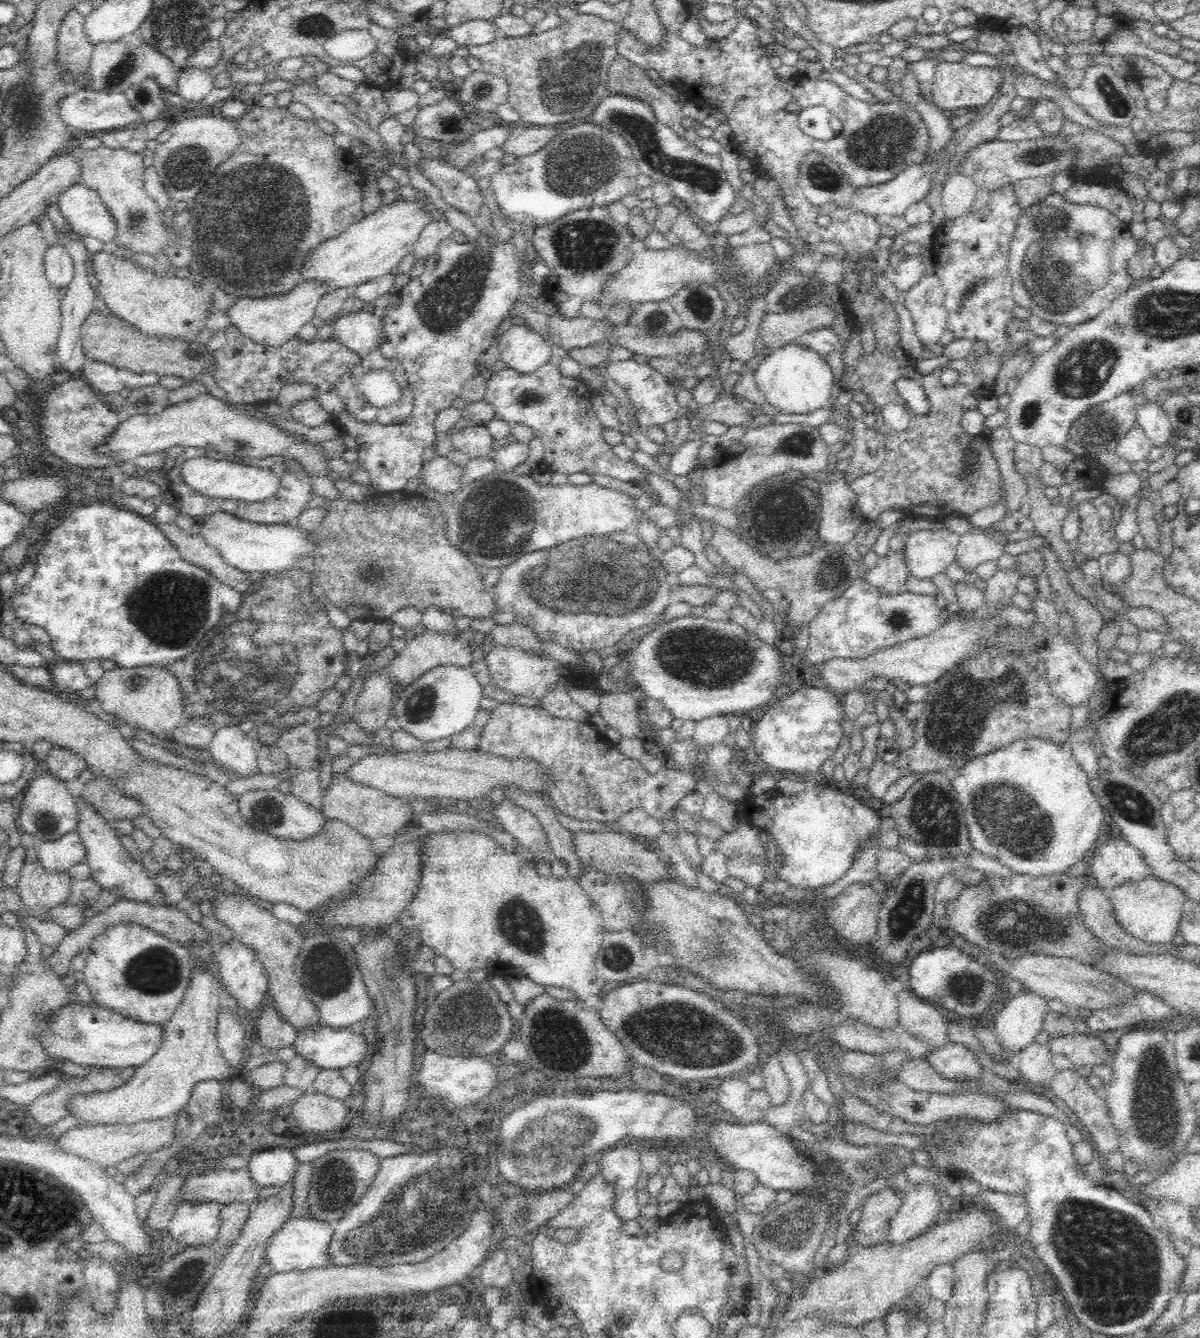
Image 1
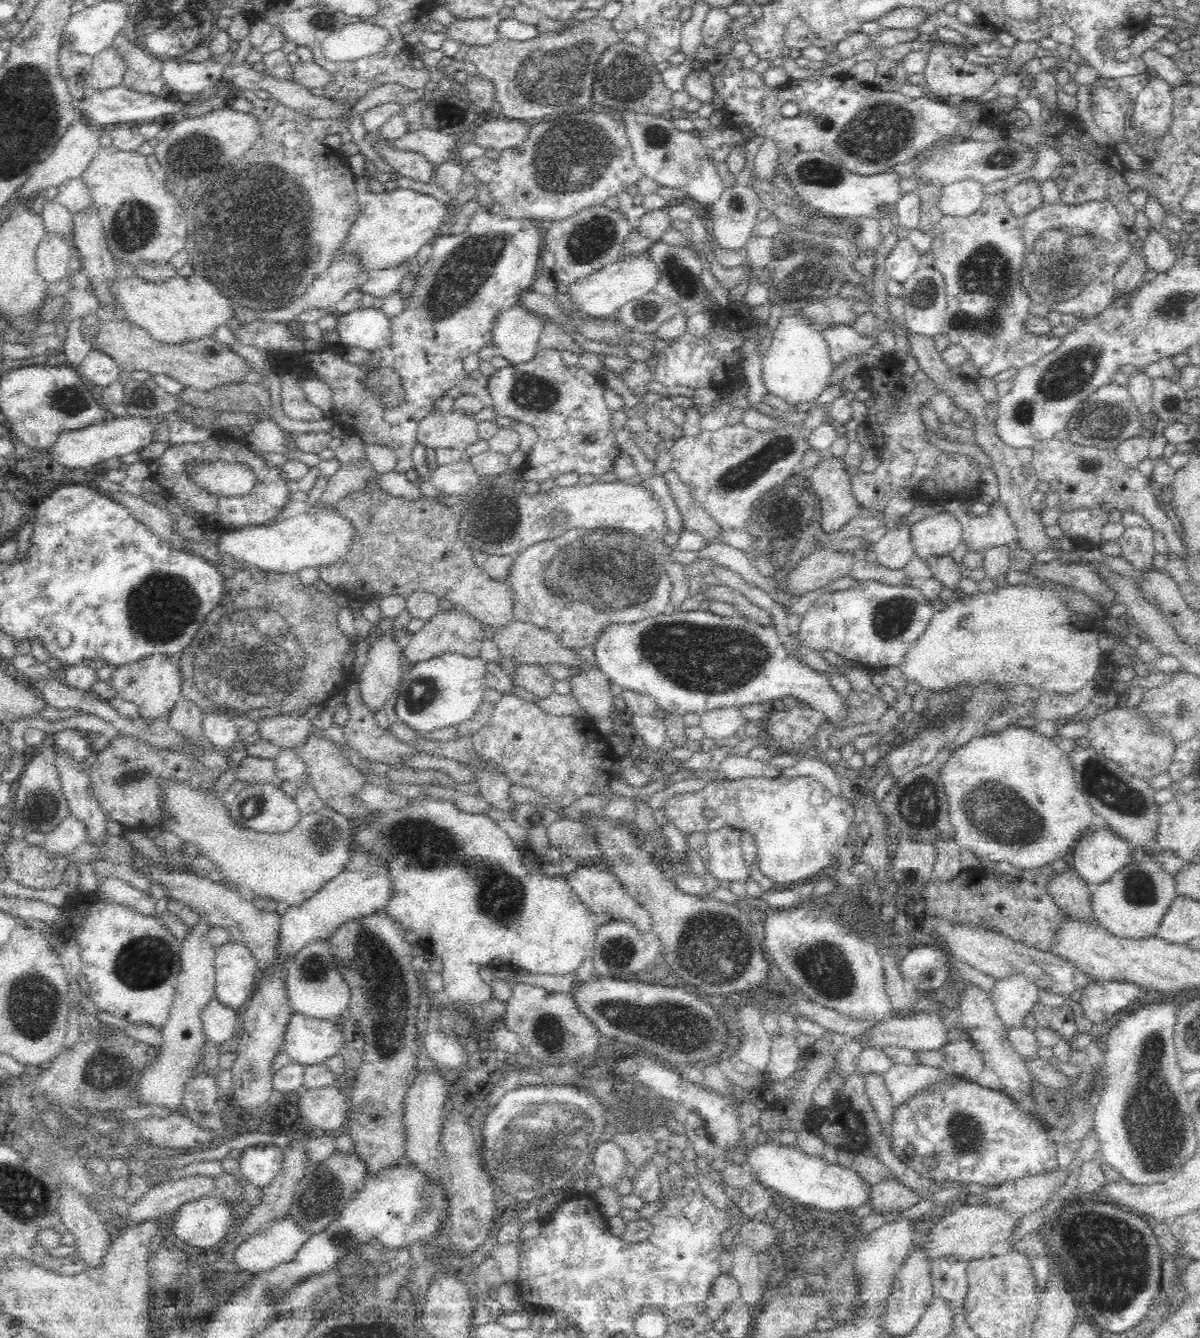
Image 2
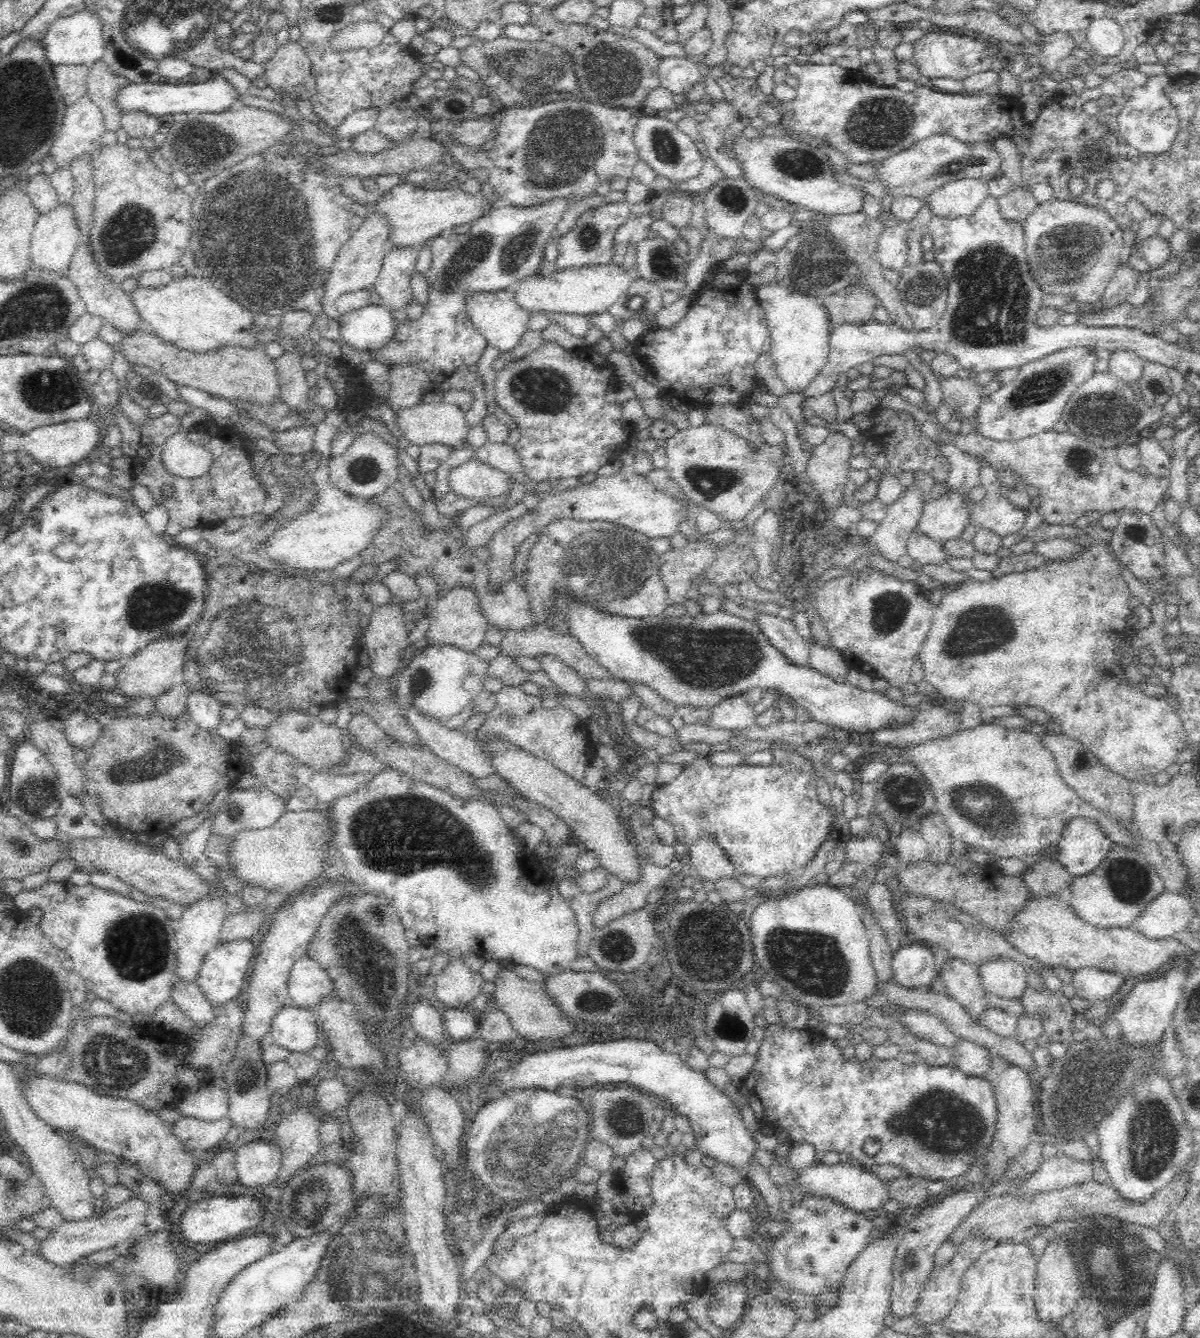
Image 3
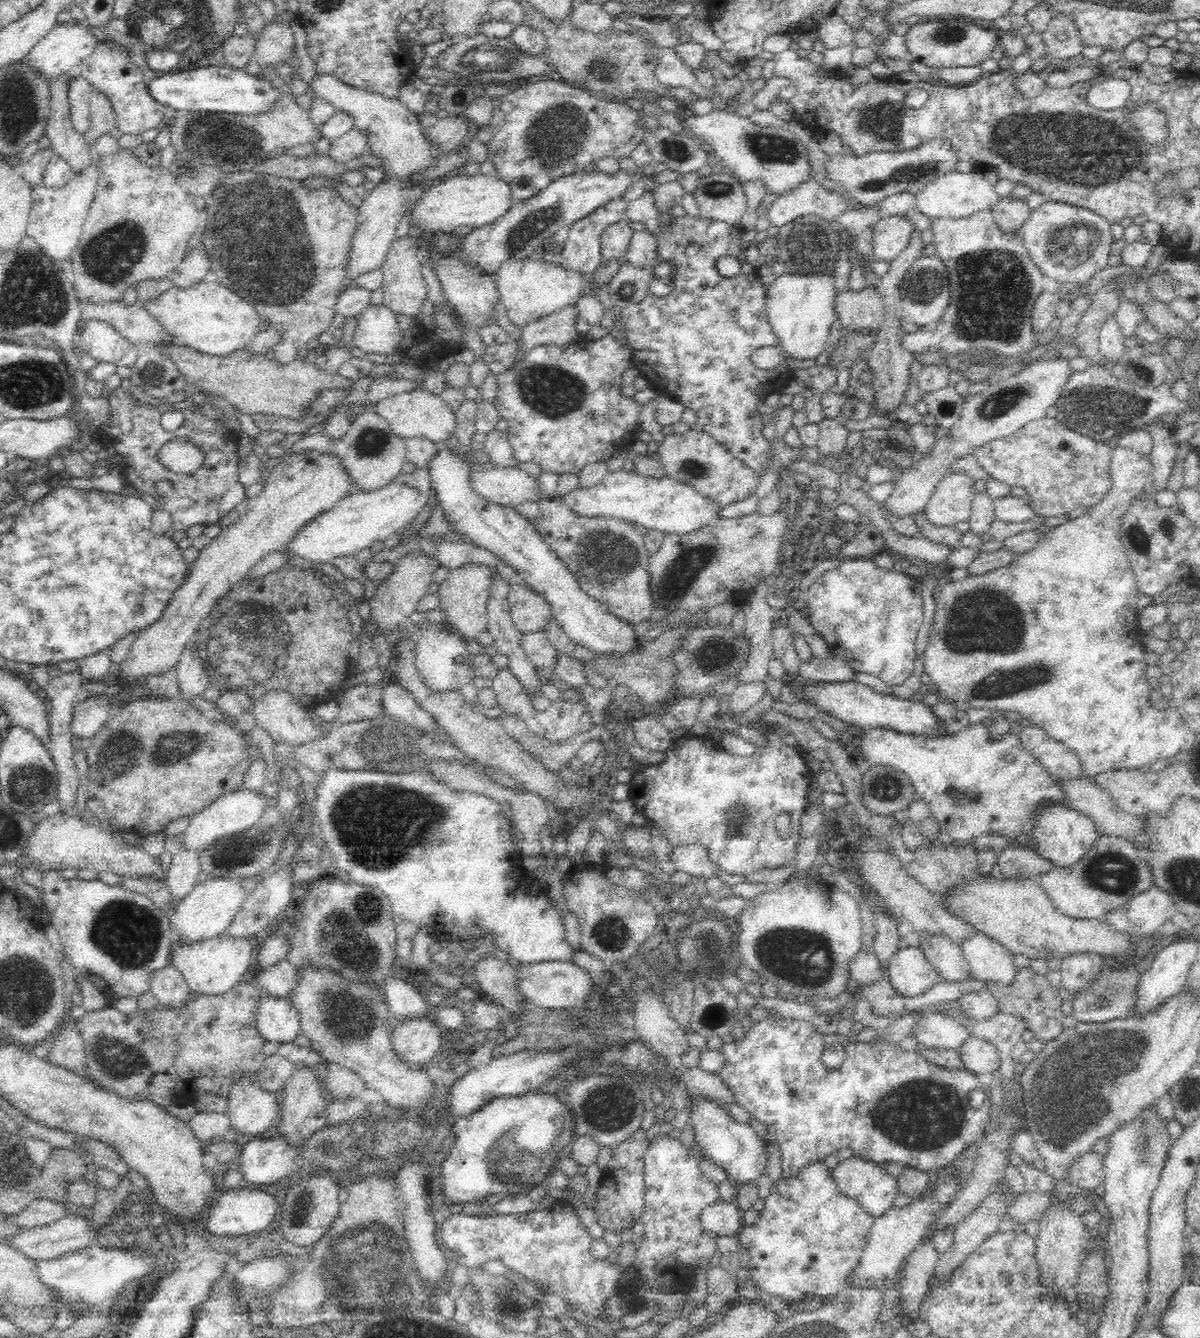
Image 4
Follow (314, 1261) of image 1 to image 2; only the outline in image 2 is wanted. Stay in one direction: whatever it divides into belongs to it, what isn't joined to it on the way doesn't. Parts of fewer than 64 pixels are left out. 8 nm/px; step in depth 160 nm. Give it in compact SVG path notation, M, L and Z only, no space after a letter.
M290 1218L276 1221L264 1231L248 1237L232 1254L233 1272L262 1272L292 1260L298 1248L312 1235L304 1233Z

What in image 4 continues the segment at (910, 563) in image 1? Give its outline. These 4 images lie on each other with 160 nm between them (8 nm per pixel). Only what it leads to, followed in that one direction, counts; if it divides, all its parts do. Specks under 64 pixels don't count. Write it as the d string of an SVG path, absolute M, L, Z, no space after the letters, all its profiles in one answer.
M952 471L938 483L925 506L926 519L936 525L968 522L975 480L964 471Z

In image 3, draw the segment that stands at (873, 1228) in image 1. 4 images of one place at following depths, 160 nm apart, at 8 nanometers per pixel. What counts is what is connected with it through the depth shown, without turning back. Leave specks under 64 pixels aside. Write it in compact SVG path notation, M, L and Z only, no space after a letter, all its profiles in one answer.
M904 1174L896 1179L890 1182L888 1195L890 1195L891 1200L896 1200L900 1204L901 1209L919 1206L920 1203L929 1198L927 1191L929 1182L925 1178Z

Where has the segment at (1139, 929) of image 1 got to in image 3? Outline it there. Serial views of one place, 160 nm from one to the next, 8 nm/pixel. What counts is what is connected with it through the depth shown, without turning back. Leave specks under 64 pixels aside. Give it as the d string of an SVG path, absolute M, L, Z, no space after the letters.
M1114 843L1096 868L1084 876L1071 878L1064 897L1074 914L1088 924L1102 928L1130 928L1143 906L1164 890L1162 877L1138 851Z

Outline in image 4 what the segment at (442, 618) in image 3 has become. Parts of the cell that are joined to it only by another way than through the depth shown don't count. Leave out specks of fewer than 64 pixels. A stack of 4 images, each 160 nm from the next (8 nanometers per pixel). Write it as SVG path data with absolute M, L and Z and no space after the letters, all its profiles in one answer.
M470 561L449 569L446 580L439 584L440 608L446 612L446 624L453 633L458 633L464 641L484 640L487 630L487 604L490 588L494 580L494 566Z

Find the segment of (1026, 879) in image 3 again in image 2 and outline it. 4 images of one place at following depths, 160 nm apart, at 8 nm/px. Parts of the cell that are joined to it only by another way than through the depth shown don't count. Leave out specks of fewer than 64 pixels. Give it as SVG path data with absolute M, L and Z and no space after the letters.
M1072 868L1065 872L1054 873L1045 884L1050 898L1054 904L1072 918L1082 919L1096 924L1091 918L1090 891Z

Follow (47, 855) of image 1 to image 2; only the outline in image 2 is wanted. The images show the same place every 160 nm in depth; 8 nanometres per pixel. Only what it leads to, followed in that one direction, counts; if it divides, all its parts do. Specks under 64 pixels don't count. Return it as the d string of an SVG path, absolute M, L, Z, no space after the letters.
M70 813L60 824L45 834L43 845L51 856L66 856L89 841L86 823Z

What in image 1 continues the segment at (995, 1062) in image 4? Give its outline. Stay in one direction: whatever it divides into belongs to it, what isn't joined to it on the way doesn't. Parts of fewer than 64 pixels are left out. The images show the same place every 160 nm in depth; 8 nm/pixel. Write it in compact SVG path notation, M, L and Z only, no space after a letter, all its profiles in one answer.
M948 1043L925 1057L936 1073L950 1080L974 1079L980 1076L983 1062L974 1051L958 1043Z

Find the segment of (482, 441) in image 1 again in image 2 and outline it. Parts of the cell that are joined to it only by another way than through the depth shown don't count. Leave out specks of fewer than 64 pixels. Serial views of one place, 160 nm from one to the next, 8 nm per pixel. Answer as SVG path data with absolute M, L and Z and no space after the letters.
M455 409L450 412L434 412L432 410L416 424L417 442L422 443L425 448L453 448L464 451L469 445L472 446L480 440L477 438L478 423L478 420L474 420L472 416Z

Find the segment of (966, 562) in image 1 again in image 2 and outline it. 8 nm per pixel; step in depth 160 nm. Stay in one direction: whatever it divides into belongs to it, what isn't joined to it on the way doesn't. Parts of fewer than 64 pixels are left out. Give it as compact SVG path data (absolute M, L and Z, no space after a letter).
M952 496L942 498L944 510L955 514L962 525L962 543L967 549L982 552L986 547L1009 545L1017 541L1016 524L1008 510L998 502L987 499L986 514L977 516L967 513Z

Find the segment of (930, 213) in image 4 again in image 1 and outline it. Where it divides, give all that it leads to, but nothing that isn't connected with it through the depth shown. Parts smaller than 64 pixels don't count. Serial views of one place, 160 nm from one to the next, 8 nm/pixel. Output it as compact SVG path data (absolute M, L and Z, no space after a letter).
M954 172L944 182L942 206L945 219L955 220L967 214L976 200L977 184L970 176Z

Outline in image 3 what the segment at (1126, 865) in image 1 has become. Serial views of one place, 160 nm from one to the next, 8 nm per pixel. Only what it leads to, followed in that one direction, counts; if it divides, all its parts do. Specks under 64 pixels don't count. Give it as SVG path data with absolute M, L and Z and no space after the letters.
M1072 817L1065 822L1058 842L1056 858L1070 876L1084 876L1114 846L1102 827L1090 817Z

